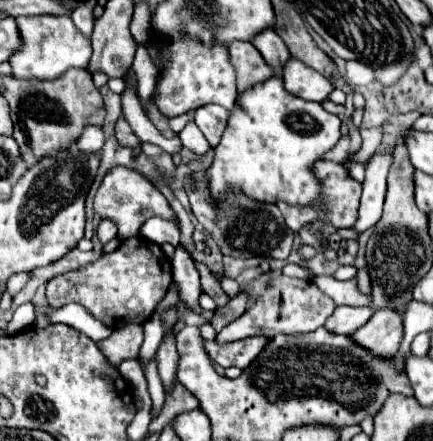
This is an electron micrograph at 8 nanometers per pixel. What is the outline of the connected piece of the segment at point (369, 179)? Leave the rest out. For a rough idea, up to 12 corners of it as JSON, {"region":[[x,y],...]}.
{"region":[[394,152],[366,162],[364,192],[354,230],[372,228],[382,216],[386,176]]}

